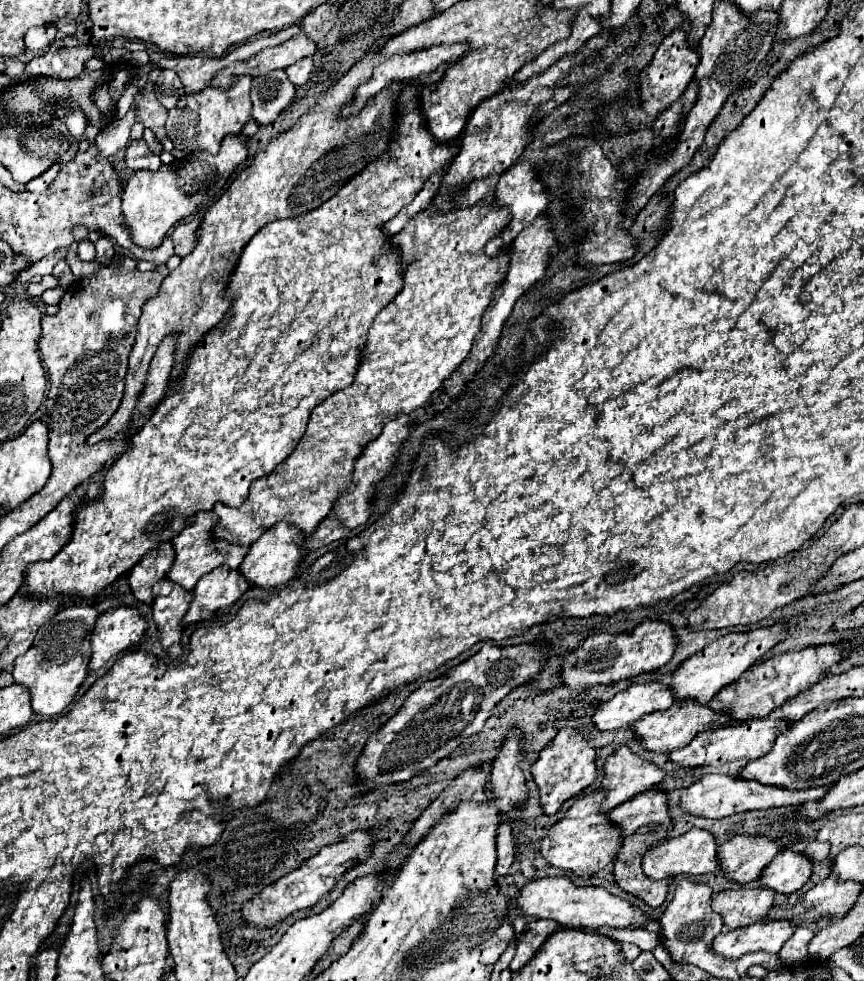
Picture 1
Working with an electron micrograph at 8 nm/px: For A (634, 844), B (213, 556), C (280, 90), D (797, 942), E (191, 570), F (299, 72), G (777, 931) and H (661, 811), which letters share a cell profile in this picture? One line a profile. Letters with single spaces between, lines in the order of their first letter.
A H
B E
C
D
F
G

